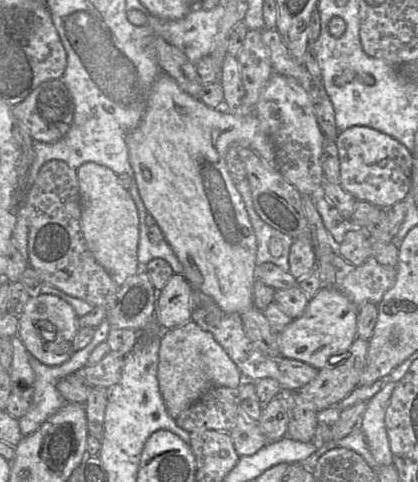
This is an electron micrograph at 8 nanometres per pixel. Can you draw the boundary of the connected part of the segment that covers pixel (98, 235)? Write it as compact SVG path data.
M86 162L76 169L81 203L81 229L96 261L111 275L118 286L139 269L139 216L129 191L110 168Z

